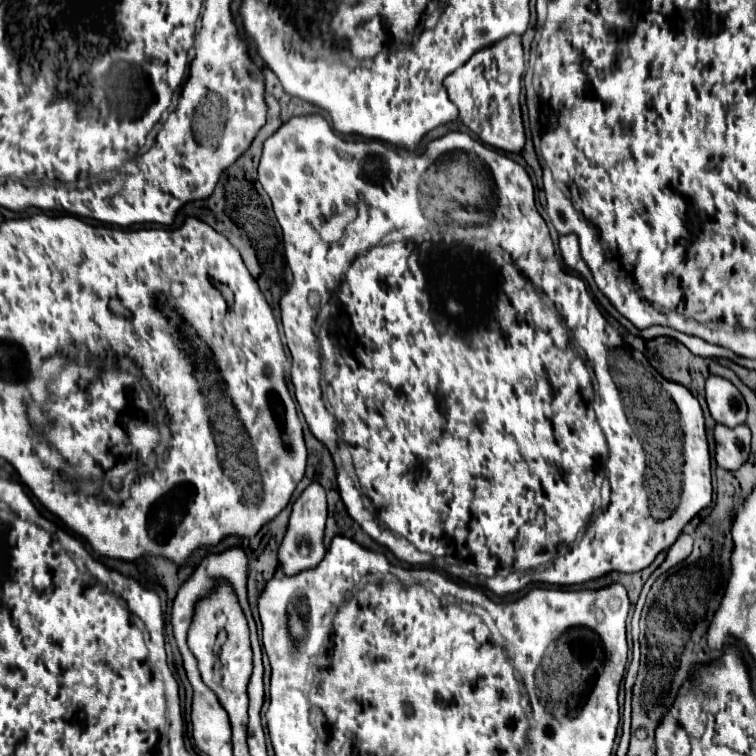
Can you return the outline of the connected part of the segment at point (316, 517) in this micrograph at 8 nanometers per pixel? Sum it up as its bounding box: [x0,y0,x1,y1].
[278,482,326,574]

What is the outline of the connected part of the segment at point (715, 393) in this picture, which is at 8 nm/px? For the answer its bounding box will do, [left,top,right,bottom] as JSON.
[706,376,748,426]

